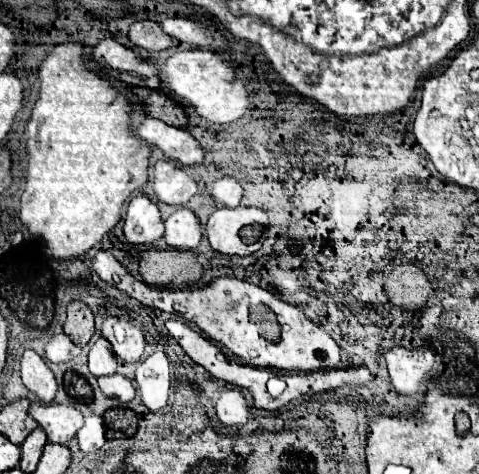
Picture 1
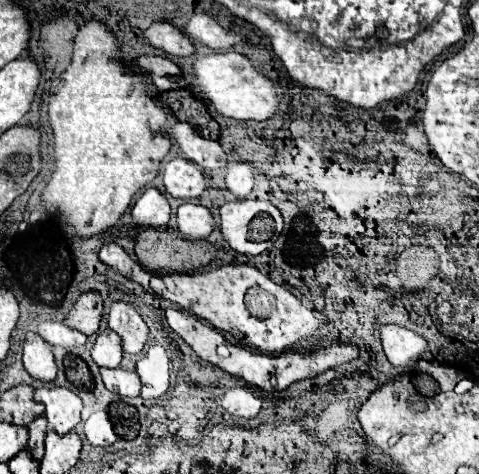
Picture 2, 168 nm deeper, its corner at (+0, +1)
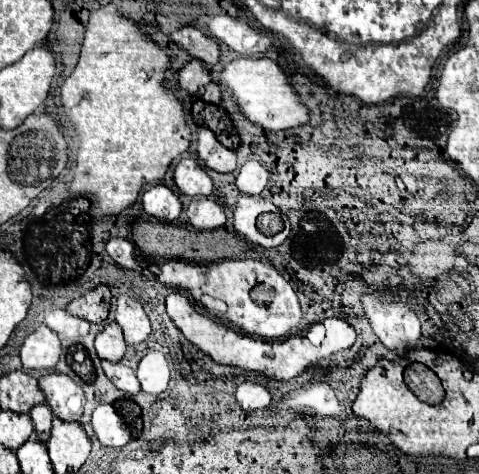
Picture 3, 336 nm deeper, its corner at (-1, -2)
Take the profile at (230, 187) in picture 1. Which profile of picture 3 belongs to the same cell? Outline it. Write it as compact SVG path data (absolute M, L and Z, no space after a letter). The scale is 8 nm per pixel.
M248 161L236 173L236 185L246 195L260 195L268 183L268 171L260 161Z

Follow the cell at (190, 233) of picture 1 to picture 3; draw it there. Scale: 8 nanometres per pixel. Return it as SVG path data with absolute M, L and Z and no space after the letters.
M208 197L194 199L186 207L186 215L188 215L190 223L194 225L194 229L198 229L198 231L218 229L226 223L226 213L224 213L222 205L214 199L208 199Z

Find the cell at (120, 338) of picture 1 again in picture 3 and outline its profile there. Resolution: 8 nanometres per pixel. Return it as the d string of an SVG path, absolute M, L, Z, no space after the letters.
M128 295L118 297L116 323L122 327L124 339L128 345L138 345L150 335L150 319L144 307Z

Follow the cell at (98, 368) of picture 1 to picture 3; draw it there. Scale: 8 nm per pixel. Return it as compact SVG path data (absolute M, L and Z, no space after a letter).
M108 323L98 335L96 335L96 353L100 359L106 359L106 361L120 361L124 357L124 351L126 351L126 341L124 341L124 335L120 331L120 325L118 323Z

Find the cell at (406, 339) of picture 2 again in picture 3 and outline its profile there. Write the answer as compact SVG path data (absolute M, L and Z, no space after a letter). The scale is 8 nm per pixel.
M364 293L360 299L364 313L378 339L392 351L404 353L406 345L416 345L420 339L420 321L416 313L402 301L380 299L374 293Z

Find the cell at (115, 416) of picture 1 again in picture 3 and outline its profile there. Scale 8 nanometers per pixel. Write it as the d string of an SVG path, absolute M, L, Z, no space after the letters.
M124 395L122 399L116 399L112 403L112 407L116 409L116 413L126 421L128 429L130 429L130 441L136 439L142 433L142 413L140 413L140 405L138 405L138 395Z

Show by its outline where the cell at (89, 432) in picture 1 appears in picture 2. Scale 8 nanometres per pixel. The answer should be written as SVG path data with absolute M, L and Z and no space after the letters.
M93 412L85 420L85 436L93 446L109 446L117 440L117 434L113 430L113 424L109 420L107 412Z

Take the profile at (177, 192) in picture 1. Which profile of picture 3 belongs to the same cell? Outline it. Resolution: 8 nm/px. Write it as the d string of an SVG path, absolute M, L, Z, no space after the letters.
M190 157L182 159L176 165L174 183L180 189L180 193L184 193L188 197L206 197L214 191L214 183L208 177L206 169L202 169L200 163Z

